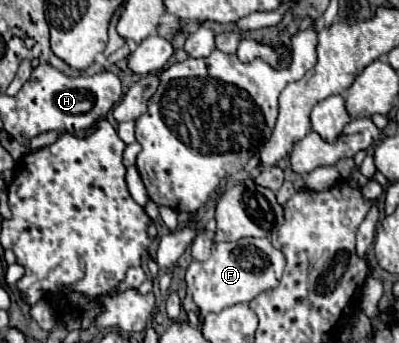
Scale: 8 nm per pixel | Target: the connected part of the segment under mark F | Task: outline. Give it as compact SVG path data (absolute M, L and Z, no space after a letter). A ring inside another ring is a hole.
M238 239L232 243L214 243L208 261L192 261L186 269L186 285L200 311L222 311L236 303L248 303L258 293L274 289L280 283L286 259L272 247L270 239Z

